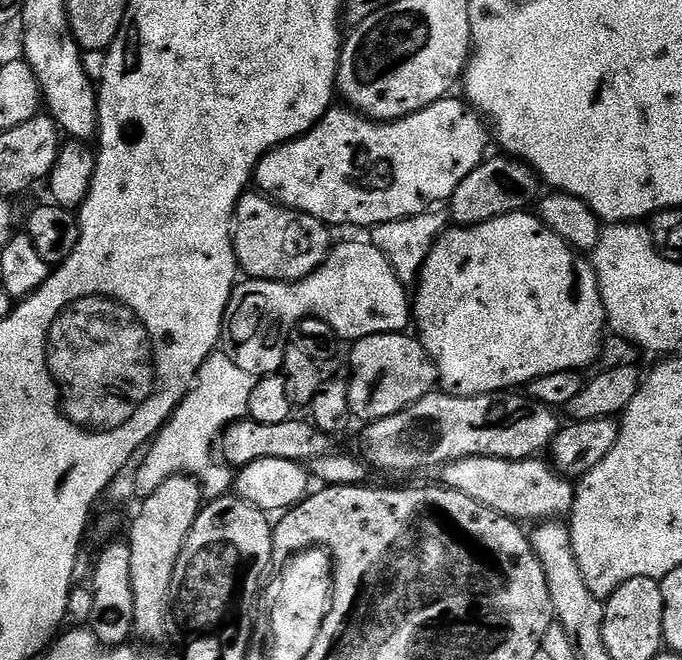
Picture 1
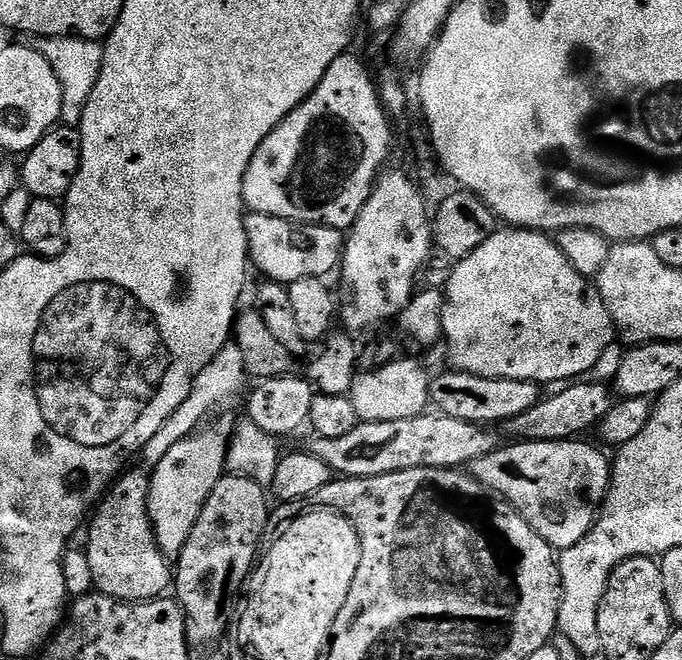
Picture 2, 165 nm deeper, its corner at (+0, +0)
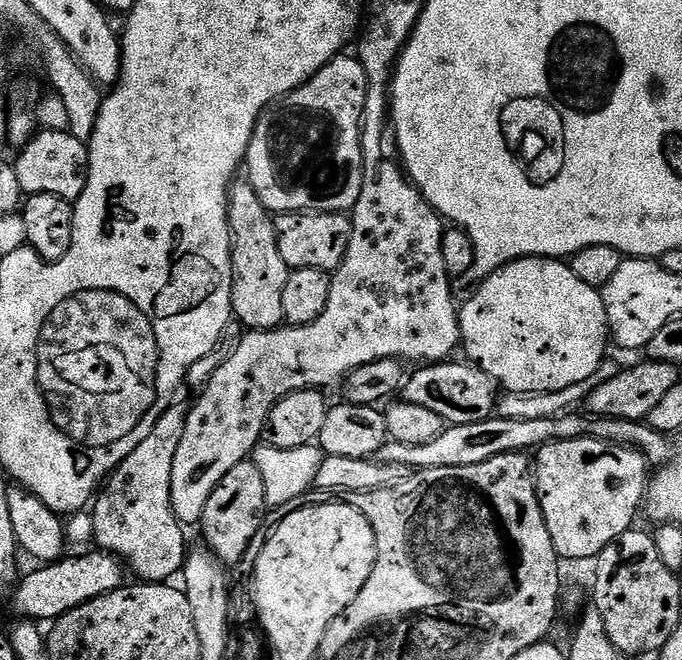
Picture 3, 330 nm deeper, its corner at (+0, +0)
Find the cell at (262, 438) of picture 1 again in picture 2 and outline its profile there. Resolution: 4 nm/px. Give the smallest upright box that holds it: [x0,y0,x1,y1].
[310,414,498,478]

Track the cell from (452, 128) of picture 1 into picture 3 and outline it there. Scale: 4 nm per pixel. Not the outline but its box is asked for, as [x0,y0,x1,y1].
[246,54,368,214]

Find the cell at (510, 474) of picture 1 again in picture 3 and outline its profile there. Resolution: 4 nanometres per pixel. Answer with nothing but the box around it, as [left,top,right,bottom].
[534,436,650,559]

